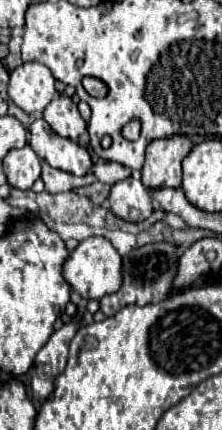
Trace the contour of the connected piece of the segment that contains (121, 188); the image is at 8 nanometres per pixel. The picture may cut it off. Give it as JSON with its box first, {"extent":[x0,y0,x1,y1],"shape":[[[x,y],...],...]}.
{"extent":[110,177,152,221],"shape":[[[128,177],[110,189],[112,213],[124,221],[144,221],[152,215],[152,195],[140,179]]]}

